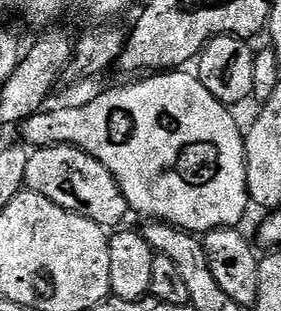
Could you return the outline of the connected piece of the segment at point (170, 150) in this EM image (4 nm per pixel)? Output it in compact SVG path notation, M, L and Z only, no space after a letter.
M159 71L147 75L147 80L138 80L123 88L110 88L92 97L87 104L40 111L21 124L21 139L31 149L71 144L104 162L130 203L131 213L139 212L142 216L150 216L146 218L195 234L241 225L246 207L252 204L248 190L244 128L234 121L230 113L233 111L212 98L197 75L188 71Z

